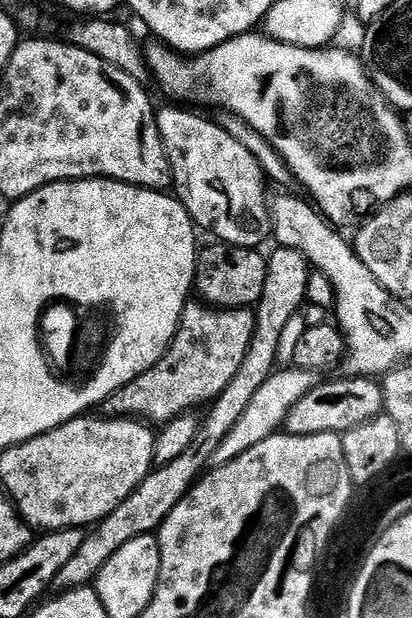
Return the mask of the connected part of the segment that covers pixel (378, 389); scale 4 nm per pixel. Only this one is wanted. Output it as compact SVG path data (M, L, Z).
M347 377L332 379L329 383L317 382L290 409L284 419L283 430L289 435L313 435L314 433L347 433L358 425L370 421L384 411L384 388L372 377Z

